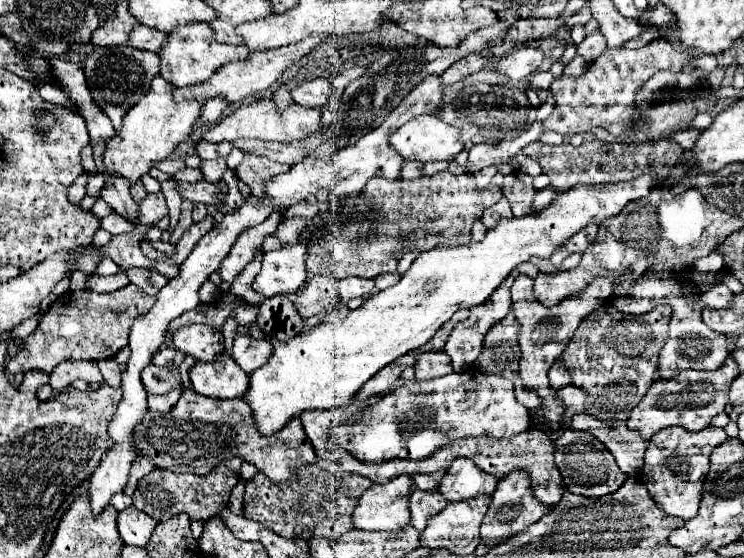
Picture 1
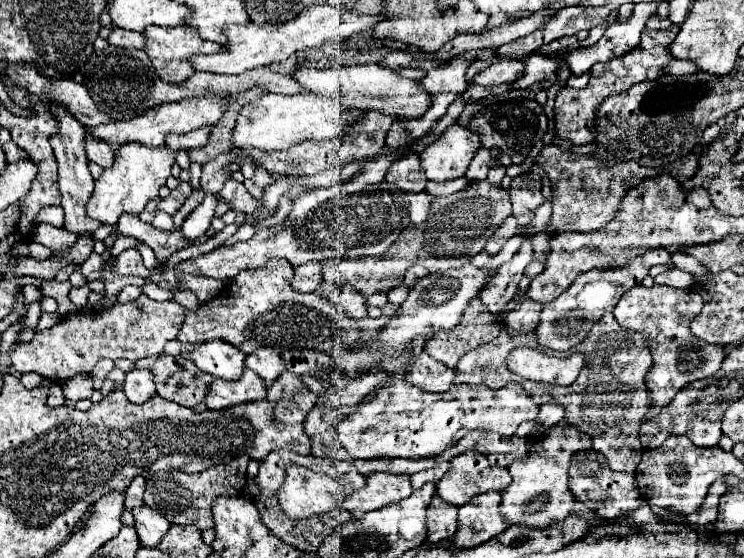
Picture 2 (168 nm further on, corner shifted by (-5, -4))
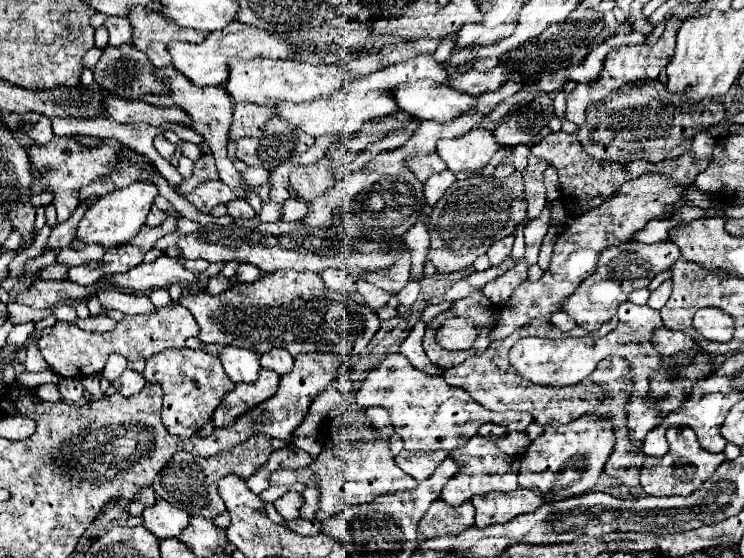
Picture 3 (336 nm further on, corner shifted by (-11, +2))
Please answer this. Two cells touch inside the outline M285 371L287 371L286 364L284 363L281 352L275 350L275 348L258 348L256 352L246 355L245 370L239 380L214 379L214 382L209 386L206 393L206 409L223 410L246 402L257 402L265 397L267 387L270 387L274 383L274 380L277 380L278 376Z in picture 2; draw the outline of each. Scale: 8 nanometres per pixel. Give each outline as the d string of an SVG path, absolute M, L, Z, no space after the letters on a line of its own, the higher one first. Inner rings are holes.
M258 348L256 352L246 355L245 368L258 374L267 387L270 387L280 374L287 371L281 352L275 348Z
M245 368L242 377L236 381L214 379L209 386L205 404L207 410L223 410L246 402L257 402L267 394L267 383Z

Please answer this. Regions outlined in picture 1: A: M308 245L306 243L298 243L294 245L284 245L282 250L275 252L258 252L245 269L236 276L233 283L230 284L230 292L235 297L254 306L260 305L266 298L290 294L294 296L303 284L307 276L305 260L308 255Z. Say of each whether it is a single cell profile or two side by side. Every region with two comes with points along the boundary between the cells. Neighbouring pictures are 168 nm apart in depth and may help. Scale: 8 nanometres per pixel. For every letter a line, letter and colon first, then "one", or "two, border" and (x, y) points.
A: two, border (263, 253), (260, 270), (252, 280), (251, 286), (266, 297)

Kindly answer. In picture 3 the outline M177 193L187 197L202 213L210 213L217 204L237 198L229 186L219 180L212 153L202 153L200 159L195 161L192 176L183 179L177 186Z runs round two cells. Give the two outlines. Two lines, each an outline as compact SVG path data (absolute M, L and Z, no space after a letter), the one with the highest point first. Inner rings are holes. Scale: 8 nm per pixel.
M202 153L198 161L195 161L193 174L190 178L183 179L183 182L177 186L177 193L187 197L195 188L208 180L218 181L218 170L215 166L215 158L212 153Z
M219 179L203 182L187 195L187 199L202 213L210 213L217 204L225 204L235 198L237 198L236 194Z

